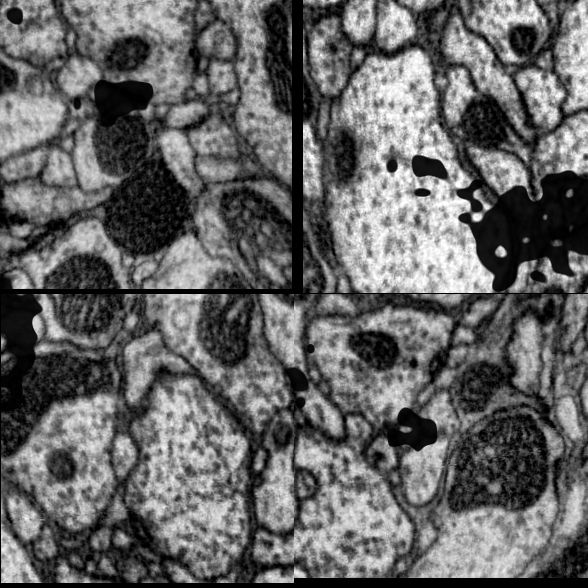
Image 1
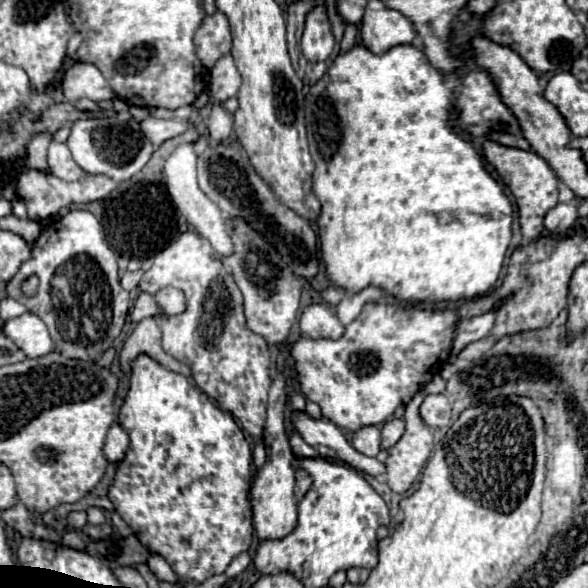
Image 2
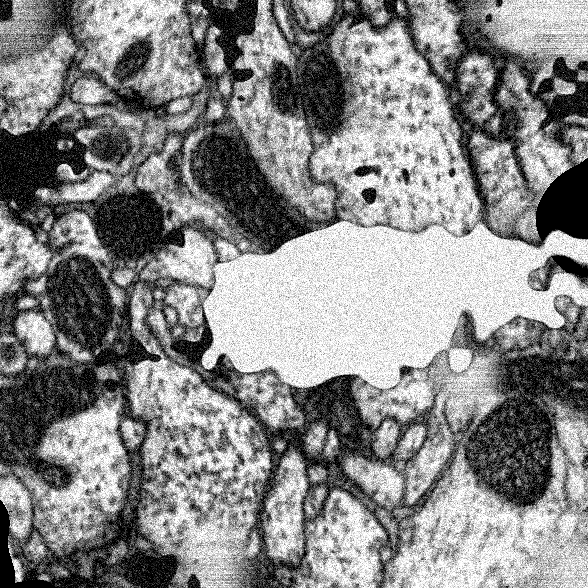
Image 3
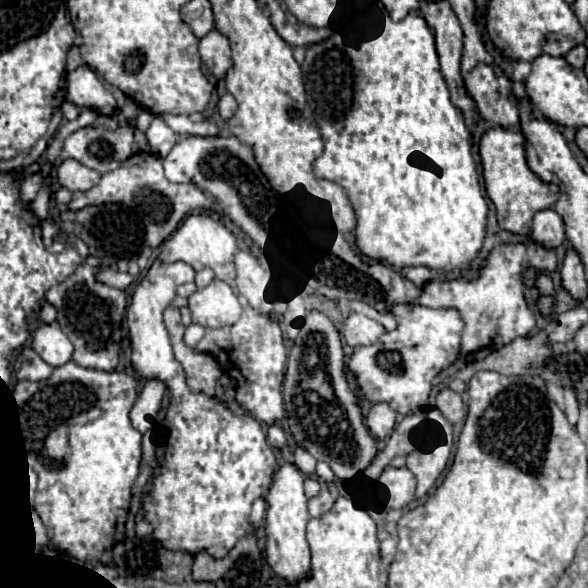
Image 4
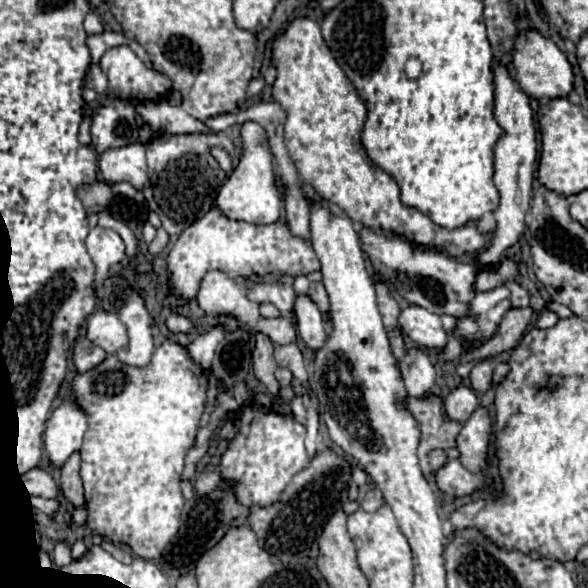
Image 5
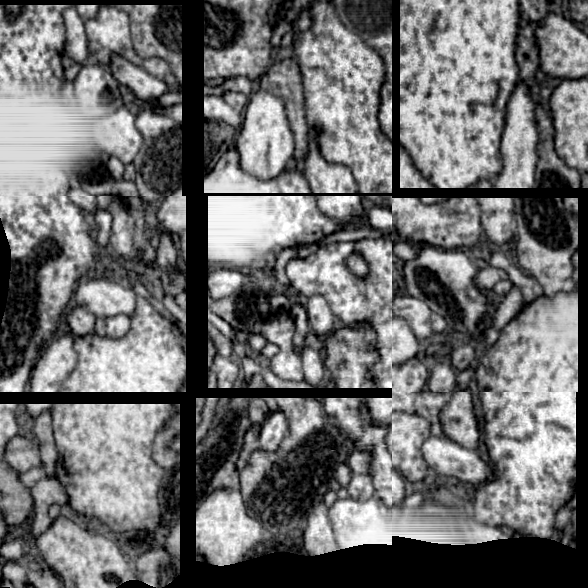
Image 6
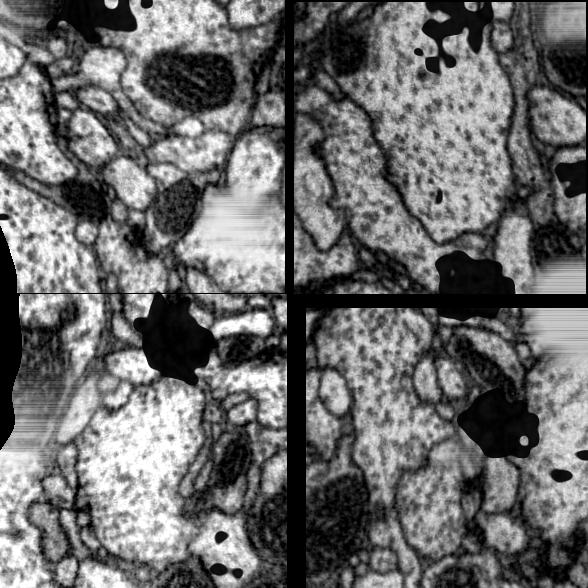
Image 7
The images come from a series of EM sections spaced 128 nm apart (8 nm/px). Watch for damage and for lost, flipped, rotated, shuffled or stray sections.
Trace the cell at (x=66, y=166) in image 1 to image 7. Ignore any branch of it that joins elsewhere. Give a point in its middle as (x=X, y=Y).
(x=133, y=186)

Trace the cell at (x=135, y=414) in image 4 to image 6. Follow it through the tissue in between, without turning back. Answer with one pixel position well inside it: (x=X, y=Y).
(x=223, y=283)

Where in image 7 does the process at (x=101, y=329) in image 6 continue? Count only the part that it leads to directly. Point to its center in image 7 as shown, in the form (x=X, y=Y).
(x=115, y=400)

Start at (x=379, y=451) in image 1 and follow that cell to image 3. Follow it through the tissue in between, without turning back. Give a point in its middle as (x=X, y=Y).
(x=386, y=439)

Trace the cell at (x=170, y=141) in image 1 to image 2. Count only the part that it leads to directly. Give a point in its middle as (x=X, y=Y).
(x=181, y=170)

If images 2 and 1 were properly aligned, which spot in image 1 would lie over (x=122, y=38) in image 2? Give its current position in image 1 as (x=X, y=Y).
(x=115, y=29)

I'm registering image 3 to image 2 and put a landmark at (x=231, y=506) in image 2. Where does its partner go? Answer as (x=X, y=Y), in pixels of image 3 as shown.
(x=238, y=502)

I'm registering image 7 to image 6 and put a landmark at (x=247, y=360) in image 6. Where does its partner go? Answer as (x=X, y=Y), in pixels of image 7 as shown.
(x=230, y=411)

